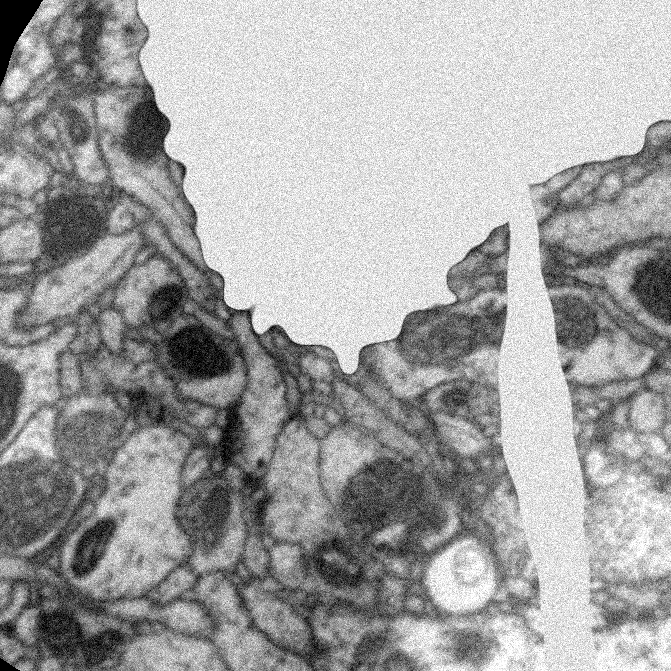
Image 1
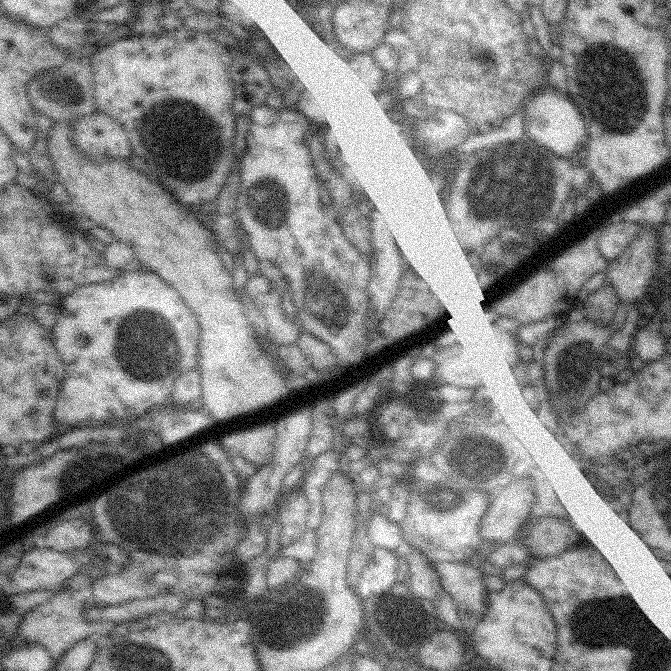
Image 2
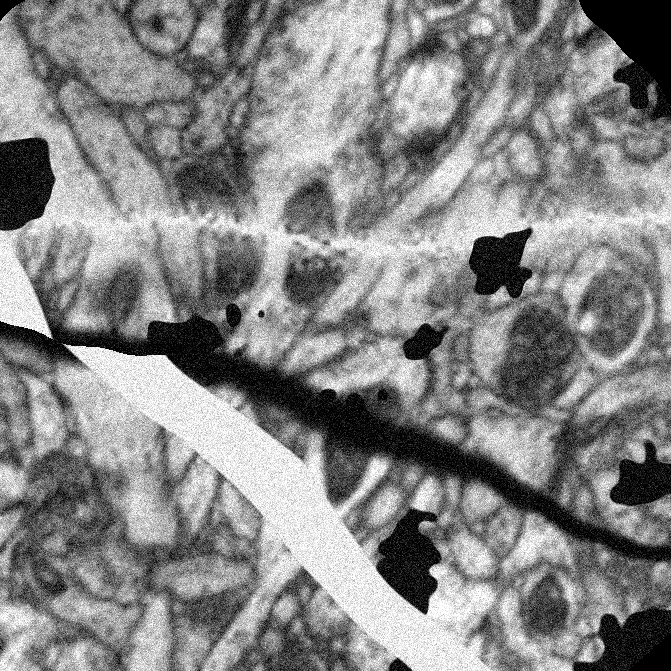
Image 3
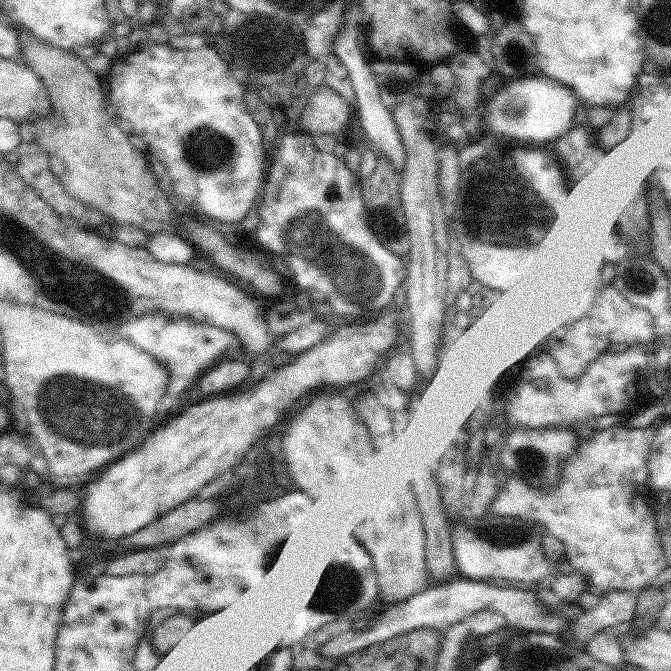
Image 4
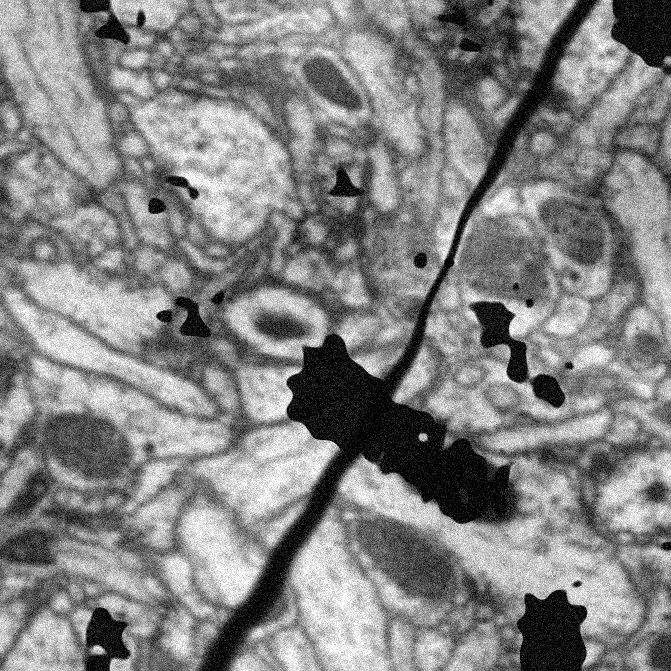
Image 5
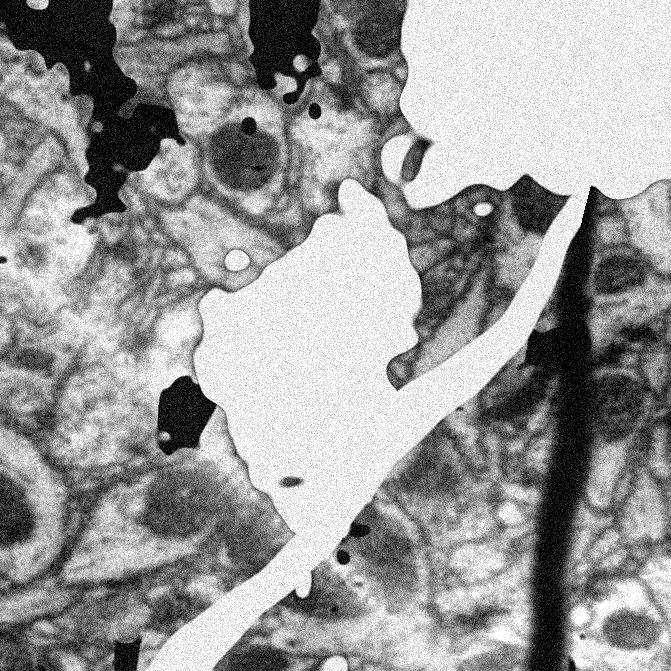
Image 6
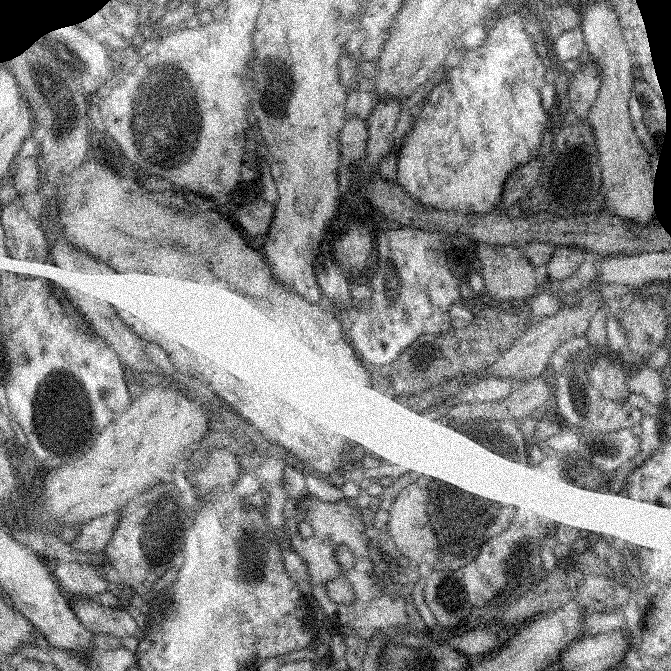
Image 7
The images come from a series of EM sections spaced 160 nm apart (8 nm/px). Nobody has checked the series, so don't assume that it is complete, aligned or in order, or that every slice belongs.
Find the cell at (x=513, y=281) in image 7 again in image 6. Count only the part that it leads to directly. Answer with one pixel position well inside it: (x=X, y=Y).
(x=380, y=91)

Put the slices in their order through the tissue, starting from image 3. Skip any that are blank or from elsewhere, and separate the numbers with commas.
3, 5, 7, 4, 1, 2, 6

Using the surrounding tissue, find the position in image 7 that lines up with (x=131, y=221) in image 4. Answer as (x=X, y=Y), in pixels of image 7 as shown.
(x=363, y=99)

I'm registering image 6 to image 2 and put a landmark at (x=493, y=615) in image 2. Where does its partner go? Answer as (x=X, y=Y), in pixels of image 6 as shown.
(x=589, y=633)

